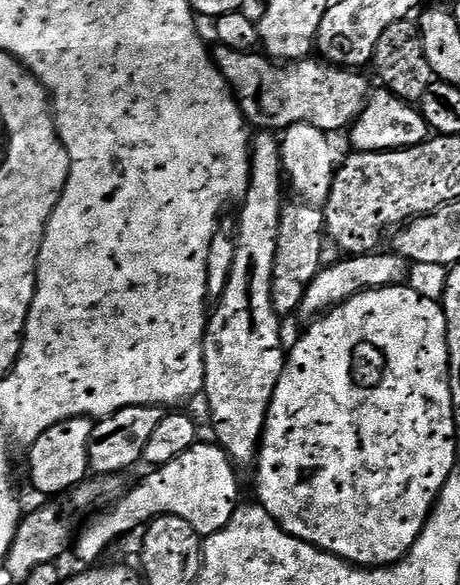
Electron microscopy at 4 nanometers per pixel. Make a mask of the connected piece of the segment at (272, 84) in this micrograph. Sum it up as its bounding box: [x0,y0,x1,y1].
[212,45,372,133]

